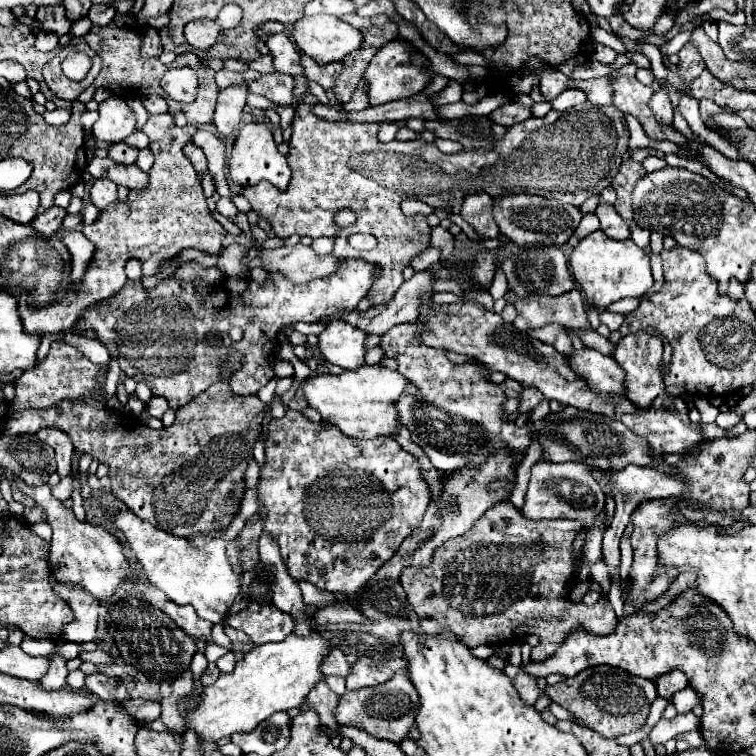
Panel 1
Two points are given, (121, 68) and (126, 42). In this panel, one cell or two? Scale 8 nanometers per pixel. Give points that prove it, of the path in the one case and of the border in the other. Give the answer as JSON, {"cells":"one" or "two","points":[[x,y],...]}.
{"cells":"one","points":[[122,54]]}

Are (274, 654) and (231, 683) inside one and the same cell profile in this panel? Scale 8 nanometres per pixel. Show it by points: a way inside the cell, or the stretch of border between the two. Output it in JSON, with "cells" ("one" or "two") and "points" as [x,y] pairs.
{"cells":"one","points":[[258,678]]}

